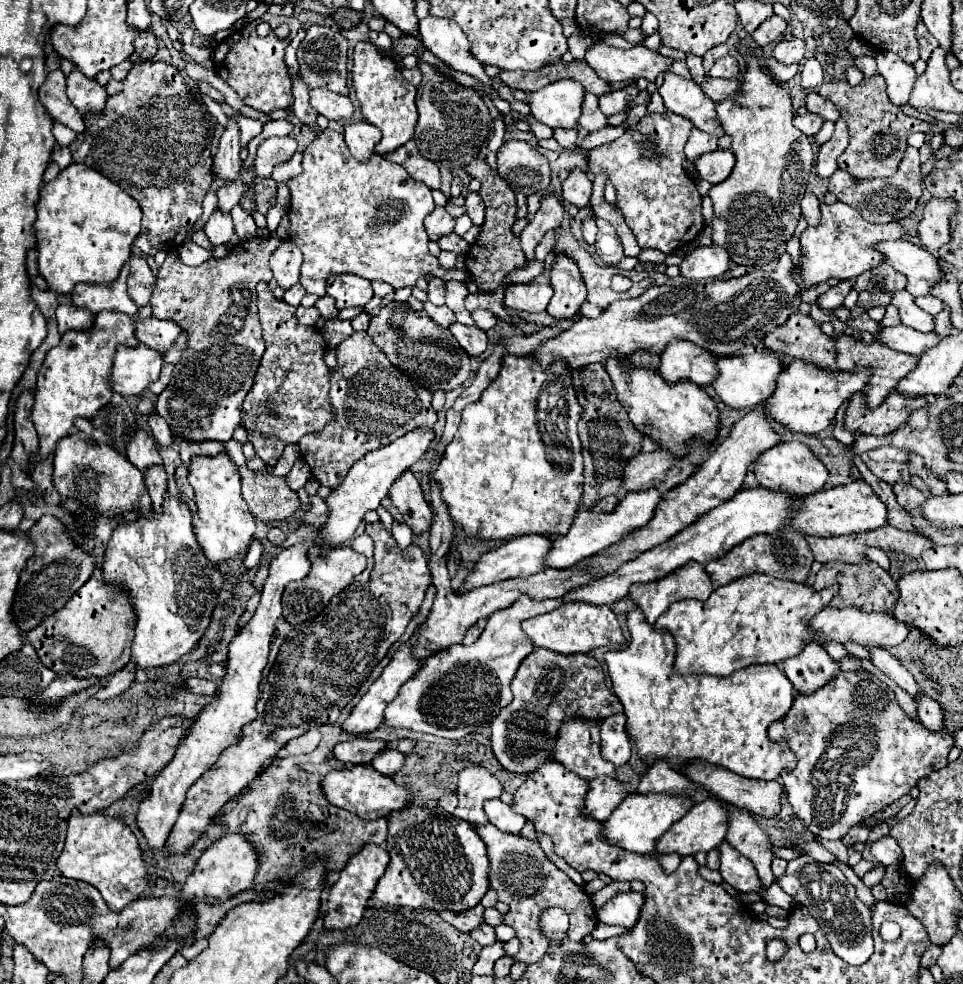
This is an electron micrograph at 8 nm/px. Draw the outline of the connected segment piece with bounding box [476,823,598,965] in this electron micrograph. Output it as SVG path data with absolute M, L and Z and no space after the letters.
M492 823L476 825L480 839L486 843L488 861L490 861L490 889L496 891L496 899L508 903L510 911L504 915L504 923L516 931L520 939L520 951L512 957L514 963L532 965L536 963L548 949L548 941L542 939L538 929L540 913L550 907L562 907L570 917L570 939L582 941L586 935L592 933L596 927L596 911L590 903L590 897L582 887L578 887L564 871L560 871L542 851L542 847L534 841L524 837L522 833L502 833Z

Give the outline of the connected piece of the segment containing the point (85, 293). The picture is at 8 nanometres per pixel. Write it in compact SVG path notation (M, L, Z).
M129 262L122 267L116 283L112 285L94 285L94 283L76 283L72 291L72 301L78 307L86 307L92 313L98 311L120 311L126 315L136 313L136 303L126 293L126 281L130 272Z

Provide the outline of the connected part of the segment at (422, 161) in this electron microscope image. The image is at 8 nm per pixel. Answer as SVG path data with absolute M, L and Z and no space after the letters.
M408 141L394 153L386 153L384 159L392 163L400 163L412 177L426 183L430 189L440 189L440 169L438 163L428 161L414 145L414 141Z

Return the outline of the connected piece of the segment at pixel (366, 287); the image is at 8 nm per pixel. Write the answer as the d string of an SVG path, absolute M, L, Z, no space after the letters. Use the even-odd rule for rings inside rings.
M338 275L328 281L328 295L336 299L338 309L364 307L372 297L372 285L360 275Z

